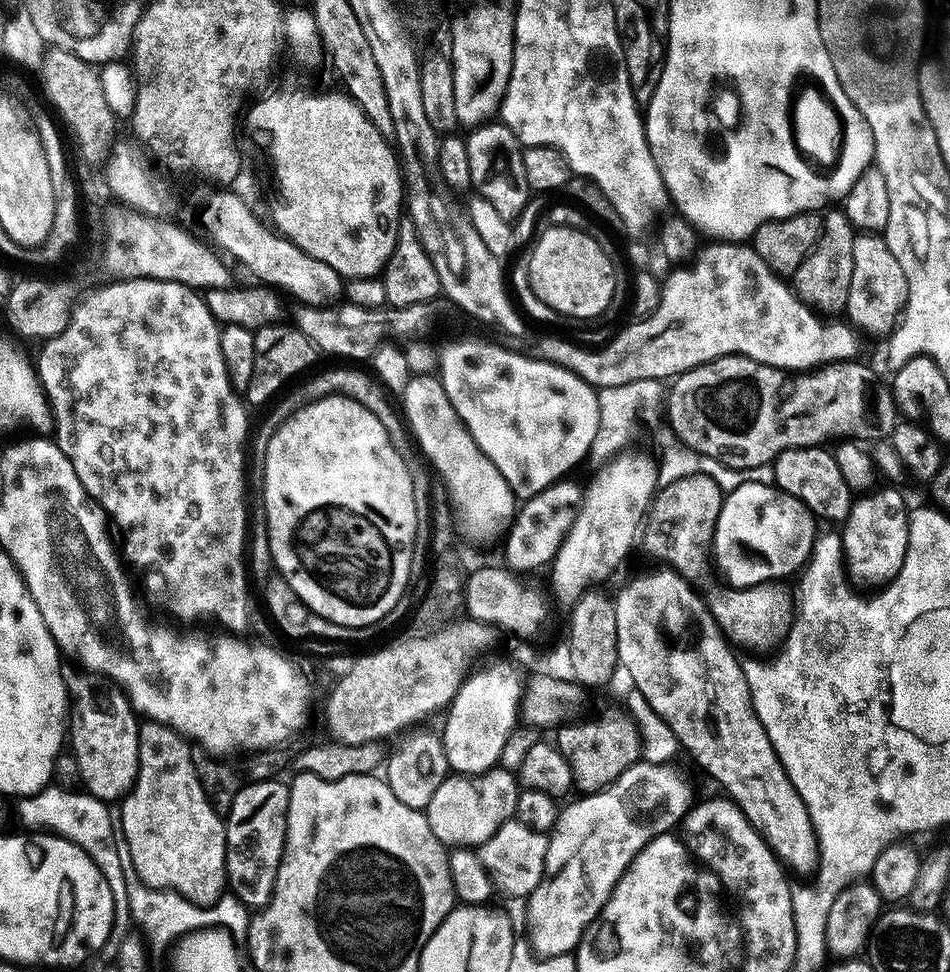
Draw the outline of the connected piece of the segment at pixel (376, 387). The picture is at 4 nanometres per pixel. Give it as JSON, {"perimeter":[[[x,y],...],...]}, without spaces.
{"perimeter":[[[360,366],[350,367],[354,368],[328,368],[325,372],[318,373],[317,376],[309,375],[307,378],[301,379],[291,390],[288,390],[293,390],[293,392],[285,391],[283,395],[267,409],[267,411],[269,410],[268,417],[261,422],[260,429],[258,429],[257,432],[255,429],[254,440],[260,443],[257,445],[267,446],[272,435],[283,426],[284,421],[289,420],[298,410],[302,410],[308,404],[318,402],[327,396],[339,394],[350,398],[354,402],[358,402],[362,406],[366,406],[366,410],[370,410],[370,414],[374,414],[374,418],[378,418],[378,422],[382,422],[382,426],[386,430],[386,434],[390,440],[396,440],[396,444],[400,444],[400,452],[404,452],[404,456],[408,456],[408,445],[410,444],[404,444],[404,438],[410,434],[410,432],[406,427],[405,421],[402,419],[401,413],[397,411],[397,409],[396,412],[392,409],[391,402],[387,400],[389,397],[386,395],[385,389],[378,383],[375,375],[369,374],[367,371],[364,373],[363,370],[360,369]]]}

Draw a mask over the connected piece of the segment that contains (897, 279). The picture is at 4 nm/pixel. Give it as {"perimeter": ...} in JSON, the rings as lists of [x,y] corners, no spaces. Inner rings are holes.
{"perimeter":[[[858,234],[854,238],[854,274],[850,274],[850,294],[846,316],[857,329],[866,332],[891,333],[897,327],[908,300],[906,274],[902,274],[902,266],[894,254],[890,254],[890,246],[880,234]]]}

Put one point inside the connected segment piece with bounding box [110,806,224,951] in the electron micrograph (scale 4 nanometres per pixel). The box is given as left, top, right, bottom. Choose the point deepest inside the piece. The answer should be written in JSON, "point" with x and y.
{"point":[165,917]}

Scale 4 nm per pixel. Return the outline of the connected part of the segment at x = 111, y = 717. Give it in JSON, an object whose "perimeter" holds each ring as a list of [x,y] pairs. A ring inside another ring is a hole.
{"perimeter":[[[77,669],[62,670],[64,685],[70,699],[68,715],[70,754],[78,764],[81,783],[84,783],[89,795],[105,802],[114,802],[131,791],[132,784],[140,773],[138,716],[121,689],[111,689],[112,692],[99,697],[97,675],[88,670]]]}

